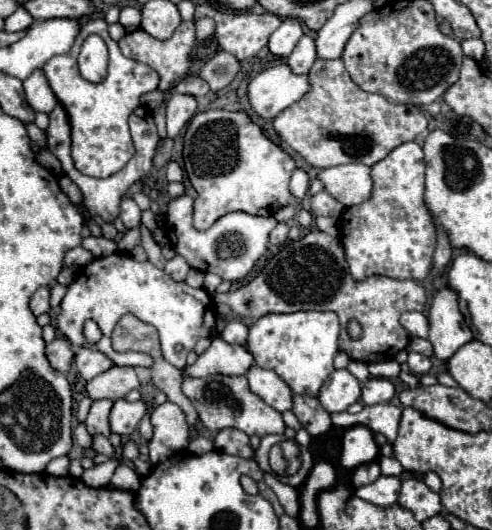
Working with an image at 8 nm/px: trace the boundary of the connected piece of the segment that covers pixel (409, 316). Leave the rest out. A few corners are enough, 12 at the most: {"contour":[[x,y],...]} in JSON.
{"contour":[[419,311],[401,315],[411,337],[427,337],[429,321]]}

